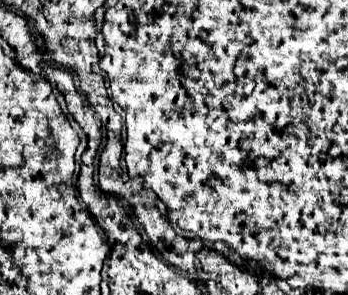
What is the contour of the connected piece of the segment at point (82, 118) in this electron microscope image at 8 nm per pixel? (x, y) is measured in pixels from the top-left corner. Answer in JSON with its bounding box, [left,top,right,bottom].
[69,110,102,166]

